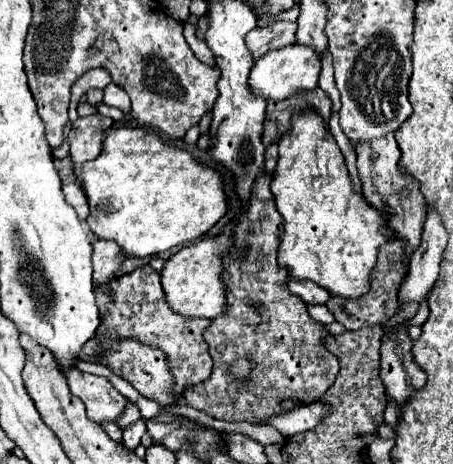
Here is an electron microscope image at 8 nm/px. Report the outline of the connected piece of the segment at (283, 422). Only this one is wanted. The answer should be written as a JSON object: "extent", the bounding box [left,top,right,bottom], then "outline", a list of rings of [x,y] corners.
{"extent":[267,402,331,436],"outline":[[[319,402],[319,404],[295,408],[295,412],[275,415],[269,419],[267,424],[279,430],[284,436],[292,436],[305,432],[305,430],[313,430],[319,424],[319,420],[323,416],[327,416],[329,412],[331,412],[331,408]]]}

